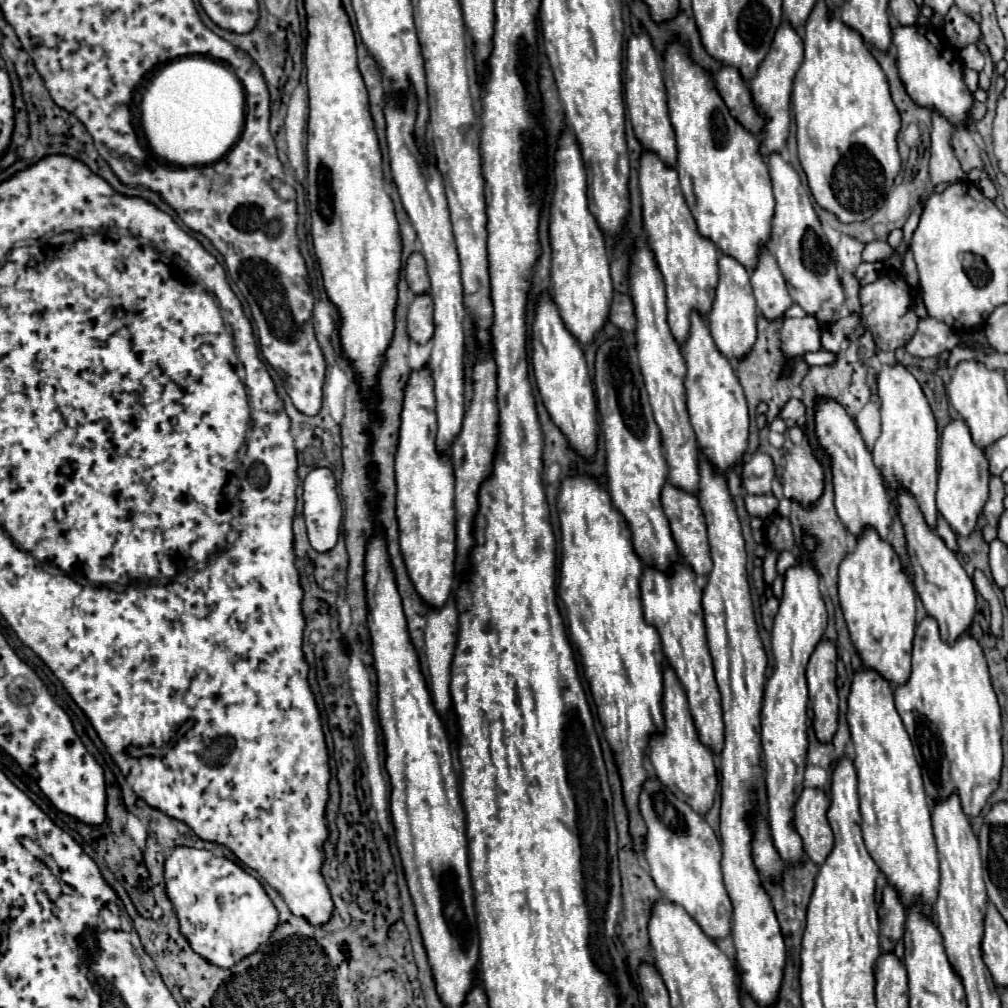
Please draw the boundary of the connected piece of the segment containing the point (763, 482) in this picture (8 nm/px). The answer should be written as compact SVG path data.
M756 450L748 462L742 464L742 486L748 494L770 494L774 478L774 464L766 452Z

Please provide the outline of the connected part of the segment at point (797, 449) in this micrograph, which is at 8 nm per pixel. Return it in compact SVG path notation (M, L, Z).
M788 438L782 446L784 452L784 474L782 474L782 488L788 500L802 502L808 508L824 490L824 470L820 462L814 458L808 440L802 444L792 444Z

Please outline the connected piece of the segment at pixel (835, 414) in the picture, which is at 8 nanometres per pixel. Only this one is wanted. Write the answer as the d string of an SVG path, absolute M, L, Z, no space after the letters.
M818 402L818 410L814 410L814 424L818 444L832 466L834 504L840 520L854 536L858 536L864 526L872 526L882 538L886 538L892 522L890 494L862 434L854 424L854 418L850 418L850 414L846 414L838 402Z

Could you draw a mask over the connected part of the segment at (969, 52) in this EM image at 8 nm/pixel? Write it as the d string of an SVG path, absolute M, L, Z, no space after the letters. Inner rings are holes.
M970 44L970 46L962 48L960 56L962 56L966 68L972 68L972 70L976 70L976 72L980 72L980 70L984 68L984 56L978 52L976 44Z

